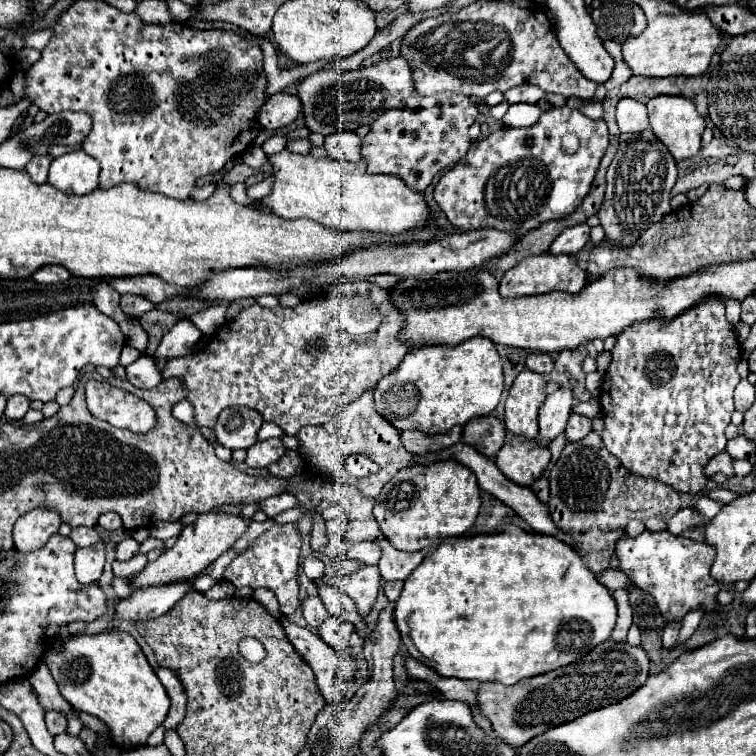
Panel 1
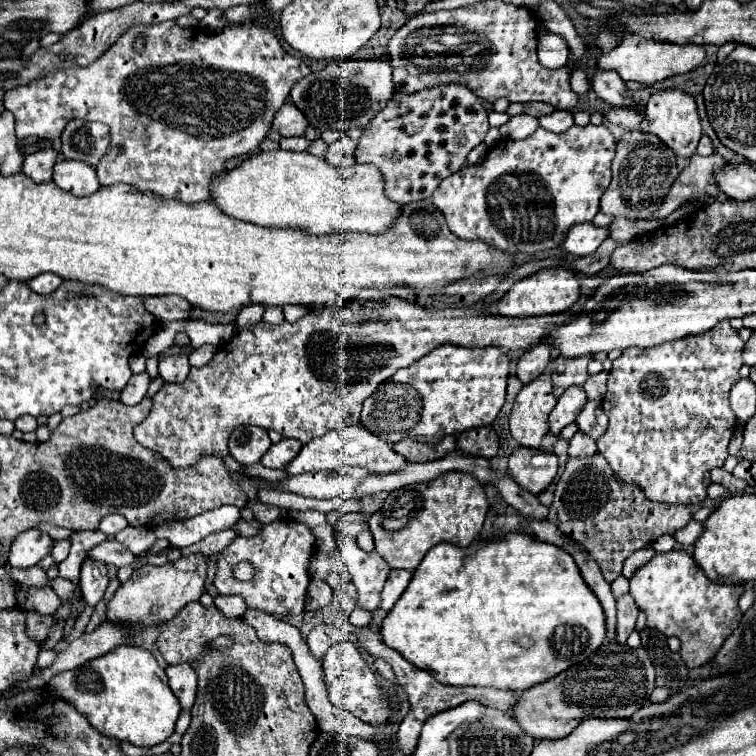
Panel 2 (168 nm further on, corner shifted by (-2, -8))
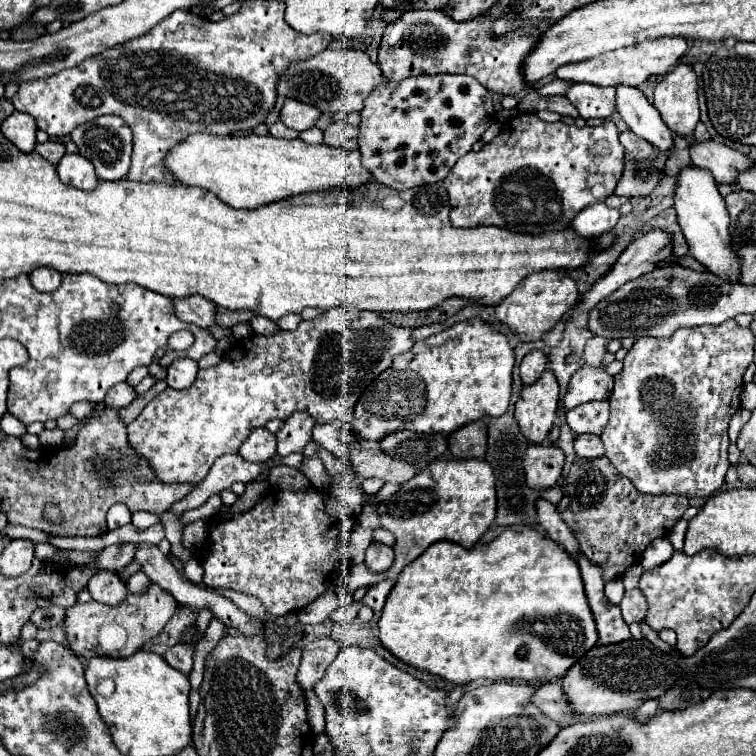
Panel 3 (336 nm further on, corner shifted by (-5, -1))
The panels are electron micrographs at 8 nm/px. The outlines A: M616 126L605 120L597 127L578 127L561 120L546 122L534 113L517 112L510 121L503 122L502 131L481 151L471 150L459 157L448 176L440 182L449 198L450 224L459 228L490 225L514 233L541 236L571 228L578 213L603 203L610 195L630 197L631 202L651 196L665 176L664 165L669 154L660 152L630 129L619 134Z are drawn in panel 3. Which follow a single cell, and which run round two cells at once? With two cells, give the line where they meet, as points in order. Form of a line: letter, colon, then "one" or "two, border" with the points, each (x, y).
A: two, border (619, 134), (618, 140), (624, 149), (624, 153), (622, 169), (613, 189), (614, 193)

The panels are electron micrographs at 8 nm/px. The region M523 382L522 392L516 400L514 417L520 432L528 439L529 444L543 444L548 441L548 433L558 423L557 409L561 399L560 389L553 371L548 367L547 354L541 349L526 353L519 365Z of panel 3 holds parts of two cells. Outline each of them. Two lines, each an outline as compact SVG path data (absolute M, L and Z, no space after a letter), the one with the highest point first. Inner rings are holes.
M534 349L526 353L519 365L519 373L523 385L531 385L548 367L547 354L541 349Z
M550 367L544 370L537 381L531 385L523 385L516 400L514 417L529 444L543 444L548 441L548 433L558 423L560 392Z

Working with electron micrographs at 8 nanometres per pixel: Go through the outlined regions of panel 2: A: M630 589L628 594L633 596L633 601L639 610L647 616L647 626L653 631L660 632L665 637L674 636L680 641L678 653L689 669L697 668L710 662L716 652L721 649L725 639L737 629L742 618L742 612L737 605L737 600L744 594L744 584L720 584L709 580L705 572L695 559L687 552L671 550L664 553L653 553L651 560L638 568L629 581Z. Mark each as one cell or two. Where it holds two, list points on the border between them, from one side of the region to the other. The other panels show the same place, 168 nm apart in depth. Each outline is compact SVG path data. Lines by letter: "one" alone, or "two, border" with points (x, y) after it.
A: one

